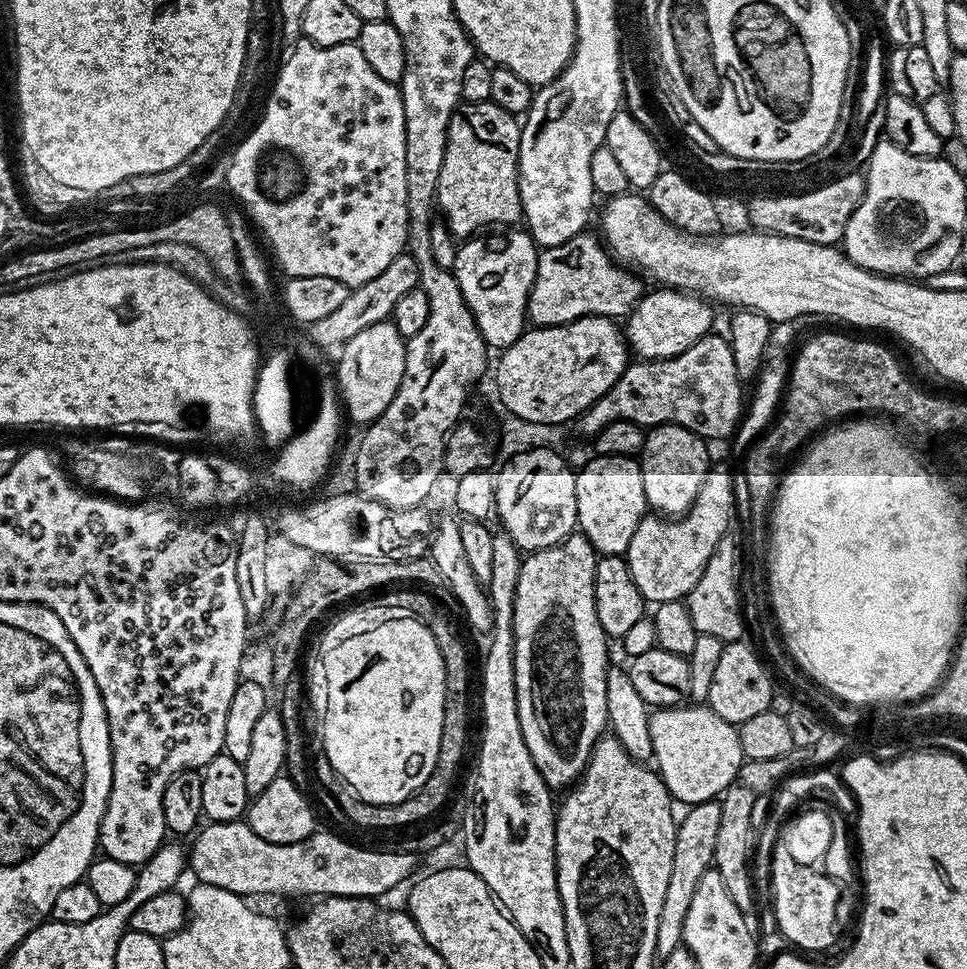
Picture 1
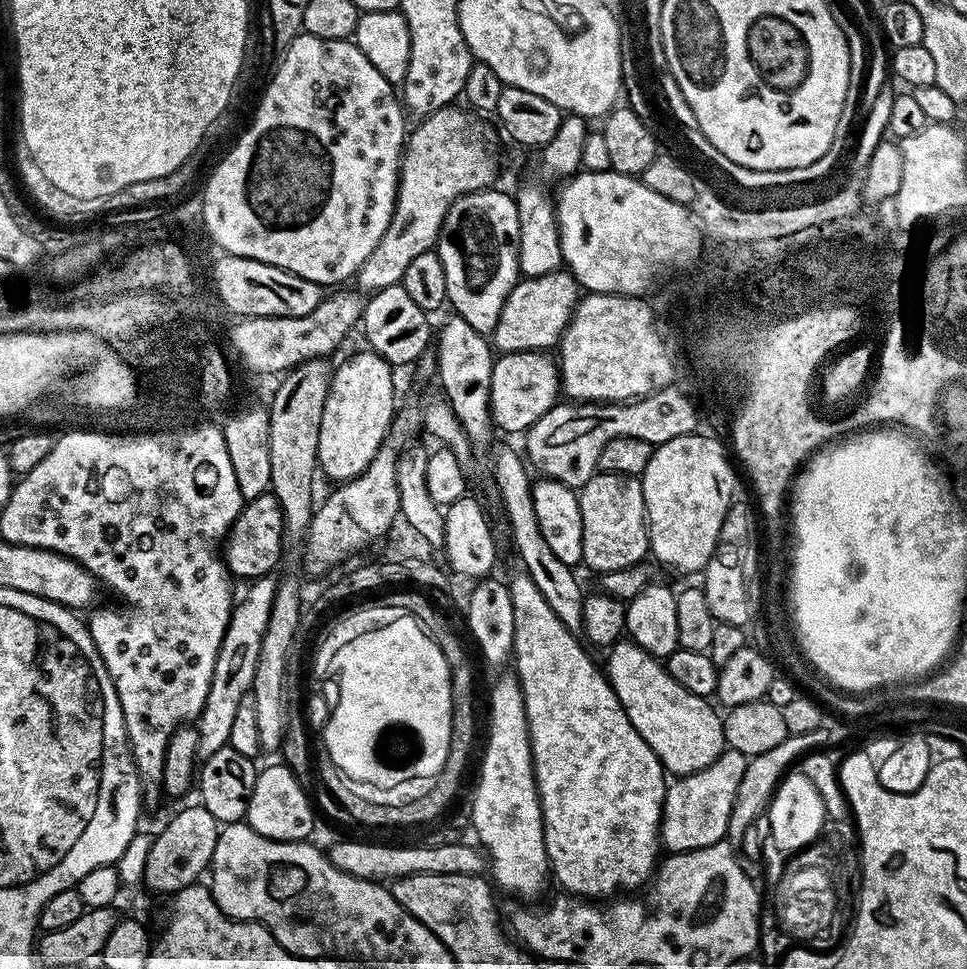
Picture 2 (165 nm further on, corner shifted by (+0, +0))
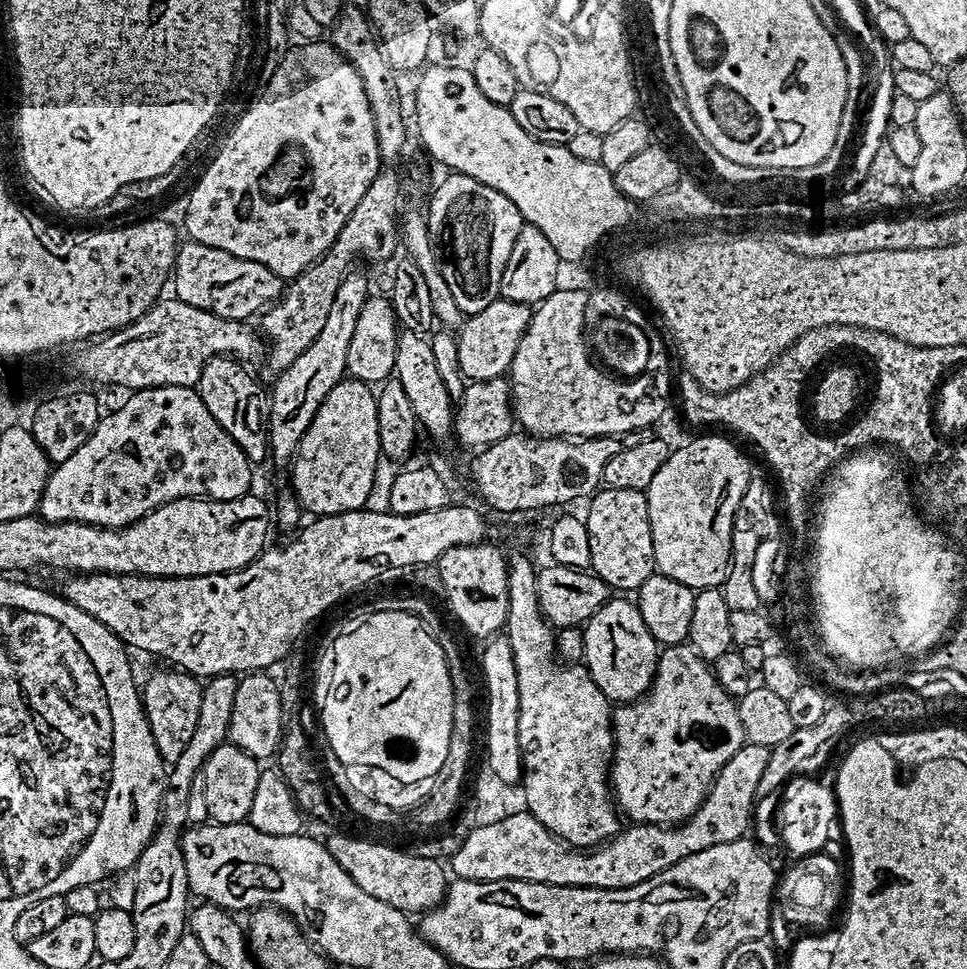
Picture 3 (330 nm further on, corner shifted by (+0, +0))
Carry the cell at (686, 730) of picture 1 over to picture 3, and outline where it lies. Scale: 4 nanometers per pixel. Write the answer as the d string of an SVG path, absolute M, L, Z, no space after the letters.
M631 599L614 604L603 604L583 625L583 663L587 667L588 675L609 701L635 702L647 693L656 678L658 643L646 628L642 614Z

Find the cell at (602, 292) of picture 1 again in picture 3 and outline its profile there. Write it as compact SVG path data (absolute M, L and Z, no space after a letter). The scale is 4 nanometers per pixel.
M498 298L478 314L468 316L458 332L458 362L469 381L489 380L504 376L512 367L512 359L532 321L533 309L522 302Z

